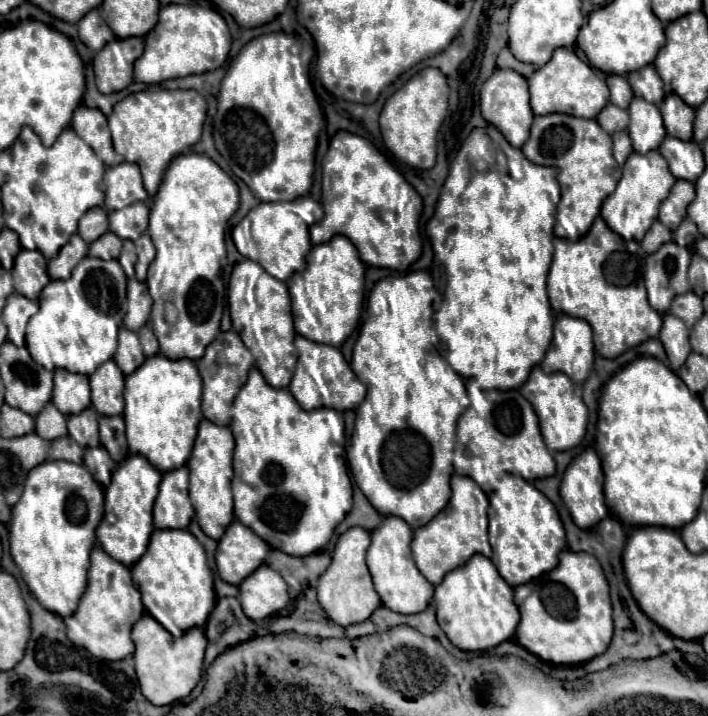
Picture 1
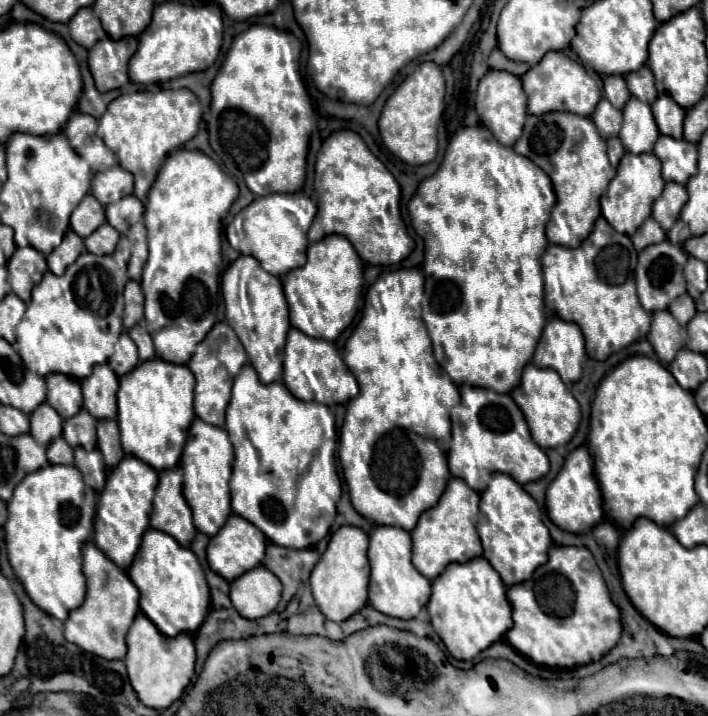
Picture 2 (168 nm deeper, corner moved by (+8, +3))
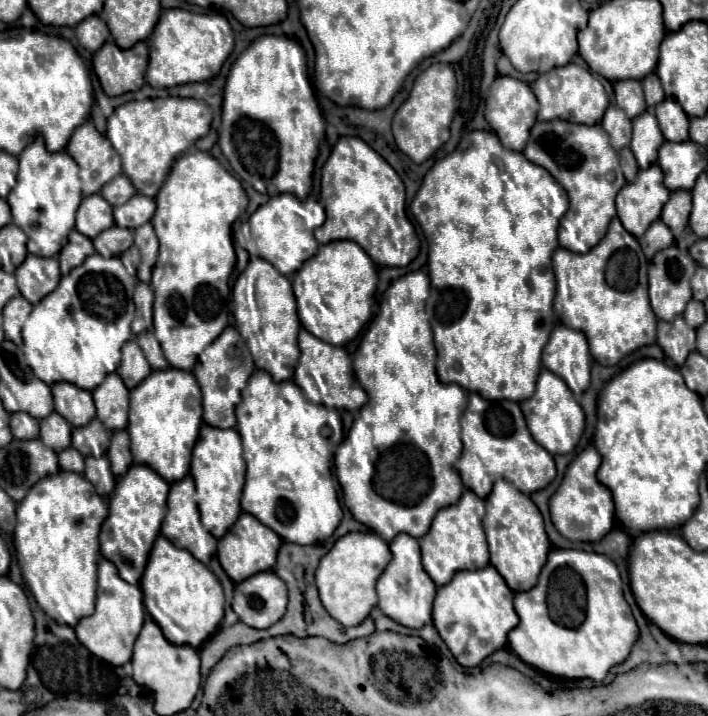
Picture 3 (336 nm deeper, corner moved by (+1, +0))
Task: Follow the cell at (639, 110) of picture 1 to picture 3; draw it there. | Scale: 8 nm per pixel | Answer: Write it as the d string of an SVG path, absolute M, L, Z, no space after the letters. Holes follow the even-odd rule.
M643 112L633 120L631 150L639 162L639 168L647 168L657 162L657 152L663 142L665 138L657 126L657 118L653 112Z

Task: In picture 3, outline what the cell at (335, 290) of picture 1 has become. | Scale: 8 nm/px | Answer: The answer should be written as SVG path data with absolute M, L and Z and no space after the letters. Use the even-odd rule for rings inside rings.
M351 240L323 244L319 252L311 256L293 276L293 292L303 328L335 346L343 346L361 332L371 316L375 290L377 266L367 252Z

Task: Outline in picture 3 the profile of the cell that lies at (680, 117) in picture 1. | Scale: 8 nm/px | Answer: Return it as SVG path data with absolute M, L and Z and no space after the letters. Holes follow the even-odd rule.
M665 98L657 108L655 108L655 116L659 120L659 128L663 130L663 136L671 142L685 142L689 140L689 118L683 112L683 108L671 100Z

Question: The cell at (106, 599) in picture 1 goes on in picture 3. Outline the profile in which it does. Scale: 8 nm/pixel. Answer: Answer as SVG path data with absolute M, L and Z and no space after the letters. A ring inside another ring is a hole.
M101 558L95 612L91 616L83 618L75 626L75 634L77 634L79 642L97 658L101 658L113 666L123 666L131 660L133 644L139 636L143 620L145 620L145 606L143 606L141 588L135 584L123 582L123 578L119 578L115 566L111 562L107 562L105 558Z

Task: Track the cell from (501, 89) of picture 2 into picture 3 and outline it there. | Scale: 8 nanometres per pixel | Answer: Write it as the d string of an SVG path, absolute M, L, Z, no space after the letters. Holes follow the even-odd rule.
M497 76L489 90L489 98L485 106L485 120L489 122L493 132L499 136L503 146L507 146L507 150L523 152L523 146L529 138L529 130L537 118L537 110L539 110L539 102L533 90L529 88L529 84L515 80L511 76Z

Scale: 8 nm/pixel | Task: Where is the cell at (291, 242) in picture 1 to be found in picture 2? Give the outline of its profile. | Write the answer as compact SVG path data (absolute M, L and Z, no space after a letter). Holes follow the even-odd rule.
M273 193L256 197L248 207L237 214L226 227L229 244L241 255L251 255L272 275L284 275L304 265L306 247L309 245L307 232L317 213L317 206L304 193Z

